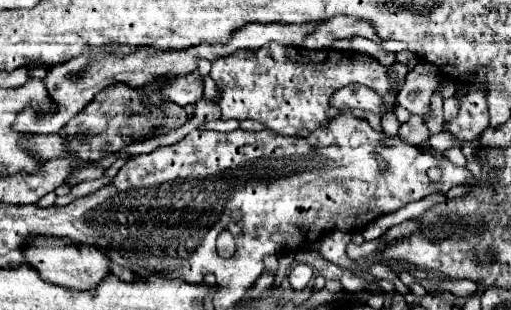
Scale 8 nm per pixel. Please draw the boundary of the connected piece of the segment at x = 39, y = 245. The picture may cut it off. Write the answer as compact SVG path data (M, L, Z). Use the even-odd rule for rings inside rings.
M33 235L25 241L23 255L25 255L25 263L37 269L37 273L45 277L45 281L53 285L65 285L69 289L93 289L93 285L99 285L103 277L111 275L107 269L109 259L105 257L105 253L101 253L95 245L77 243L69 237Z

